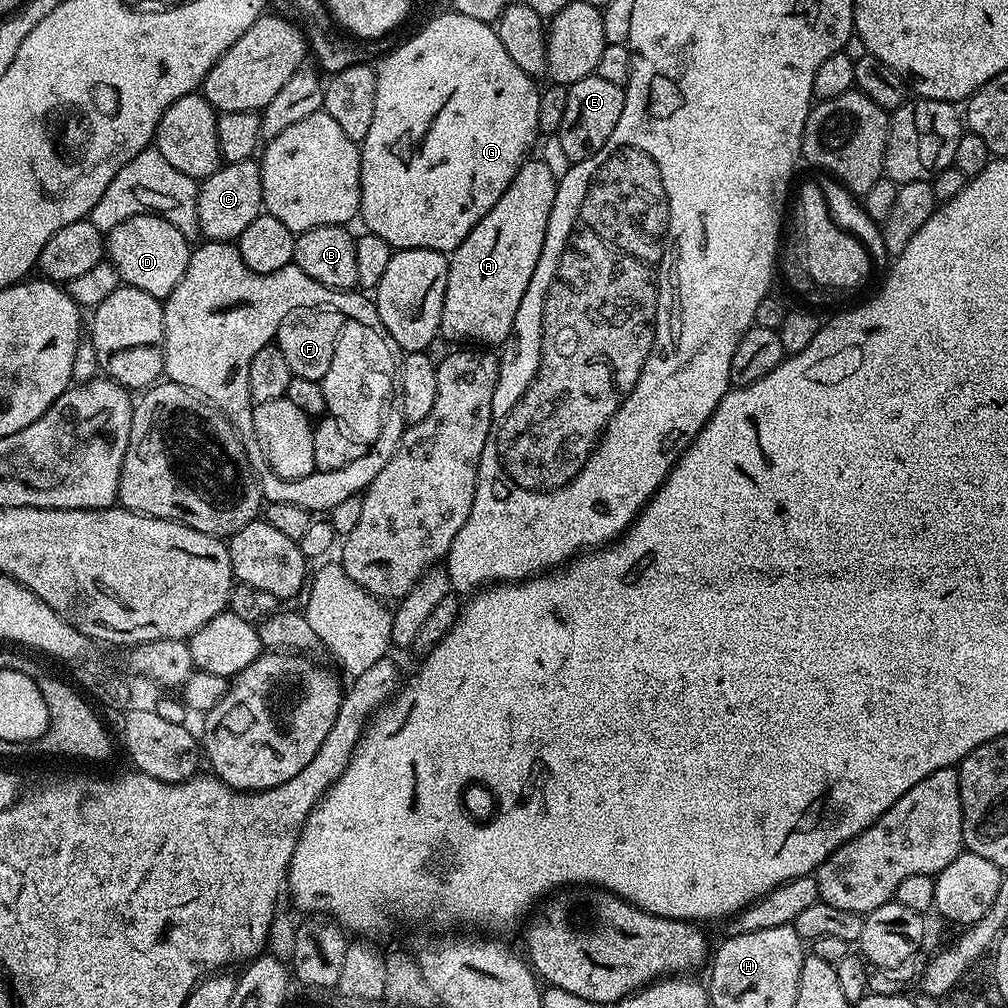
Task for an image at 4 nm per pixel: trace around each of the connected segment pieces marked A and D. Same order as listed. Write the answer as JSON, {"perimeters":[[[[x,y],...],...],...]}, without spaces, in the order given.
{"perimeters":[[[[542,159],[525,160],[518,174],[514,174],[506,194],[494,202],[486,218],[474,226],[472,235],[450,254],[446,298],[442,302],[440,319],[440,336],[443,339],[452,340],[457,336],[460,340],[489,340],[492,344],[500,344],[512,336],[514,318],[518,314],[518,306],[522,306],[522,294],[526,294],[526,286],[530,286],[534,266],[538,266],[538,258],[542,254],[542,242],[546,238],[550,210],[554,206],[557,182],[558,179],[551,175]]],[[[147,212],[126,218],[126,222],[107,232],[106,256],[127,287],[146,290],[146,294],[163,301],[172,293],[174,286],[182,282],[182,274],[186,274],[186,266],[192,257],[192,248],[189,237],[184,236],[178,226]]]]}

